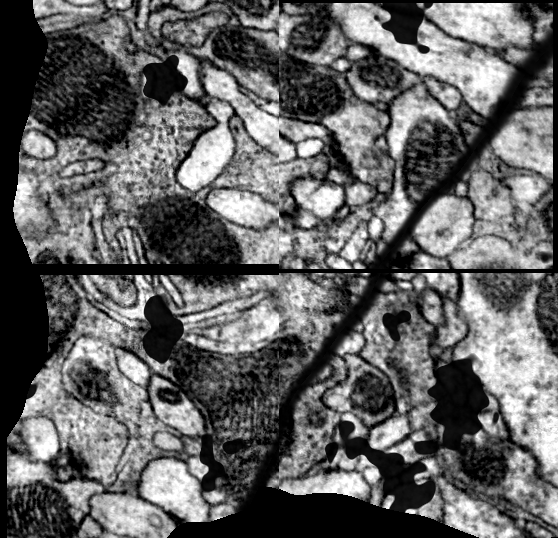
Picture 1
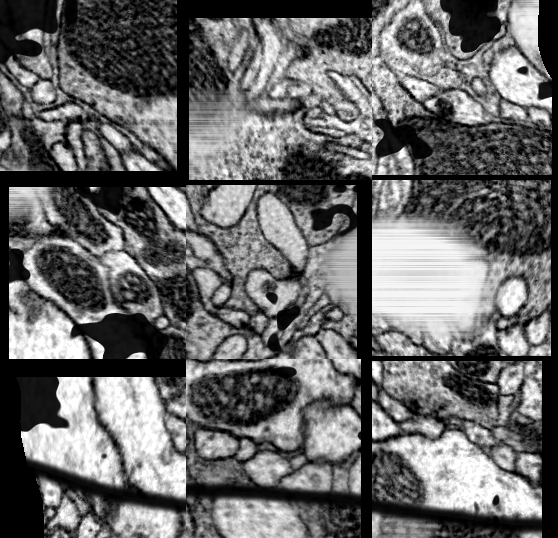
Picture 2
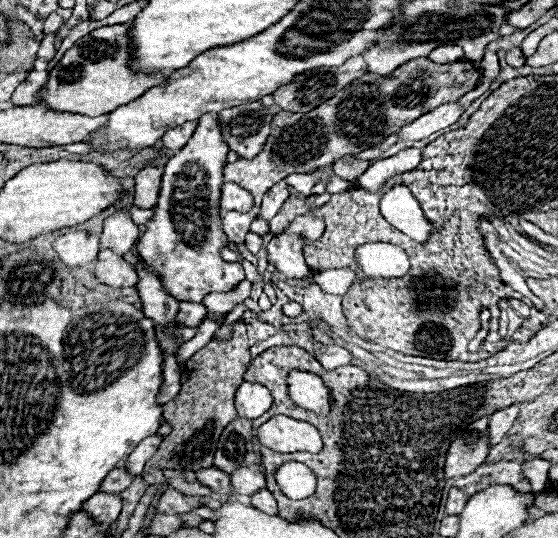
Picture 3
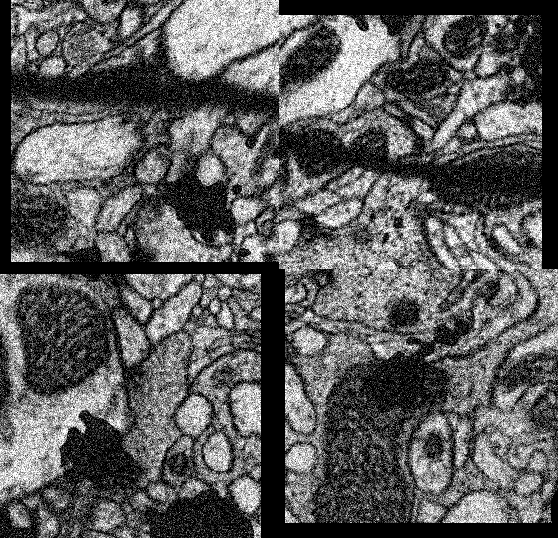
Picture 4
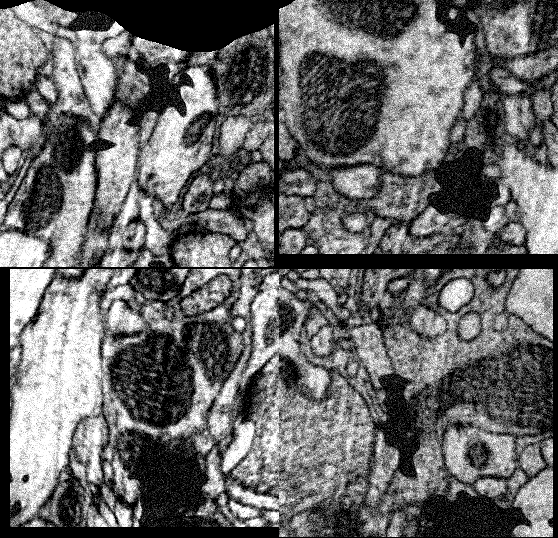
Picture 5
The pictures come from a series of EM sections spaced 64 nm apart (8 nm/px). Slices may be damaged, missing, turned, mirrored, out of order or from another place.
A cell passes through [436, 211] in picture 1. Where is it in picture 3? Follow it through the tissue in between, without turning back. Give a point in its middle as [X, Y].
[162, 308]

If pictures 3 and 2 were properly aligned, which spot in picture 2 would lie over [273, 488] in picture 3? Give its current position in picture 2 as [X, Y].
[517, 324]

